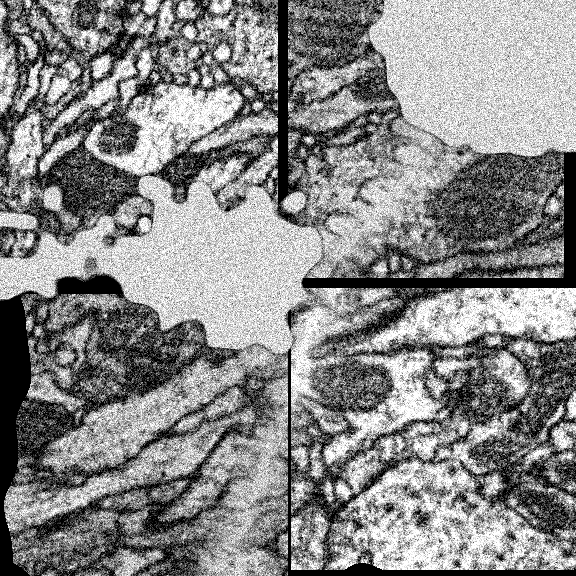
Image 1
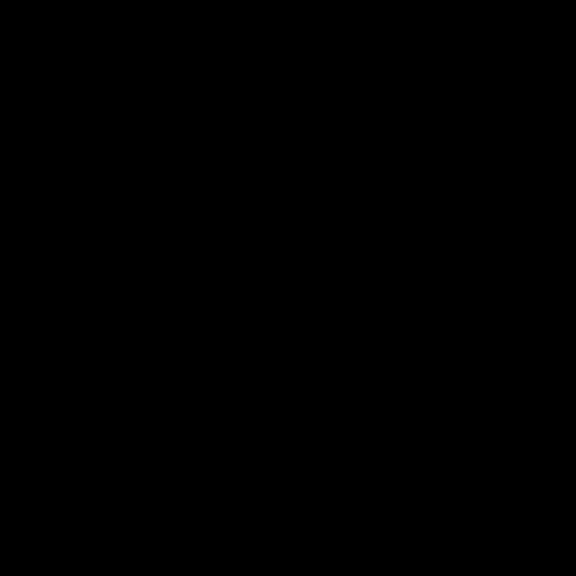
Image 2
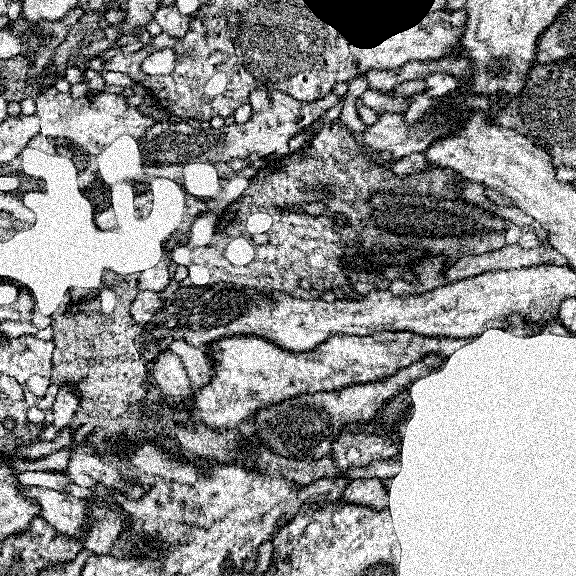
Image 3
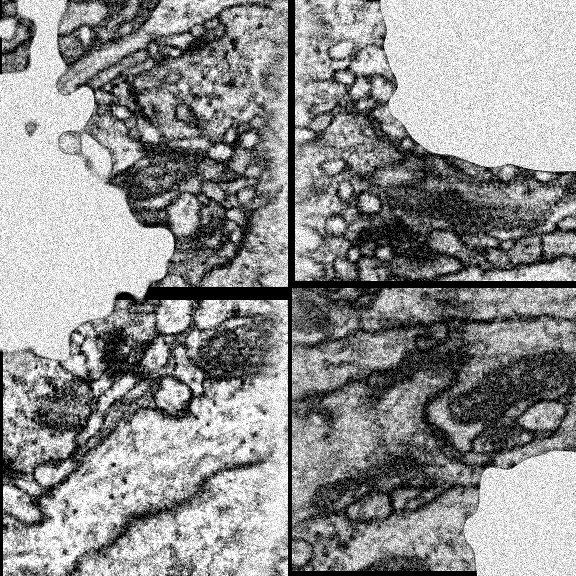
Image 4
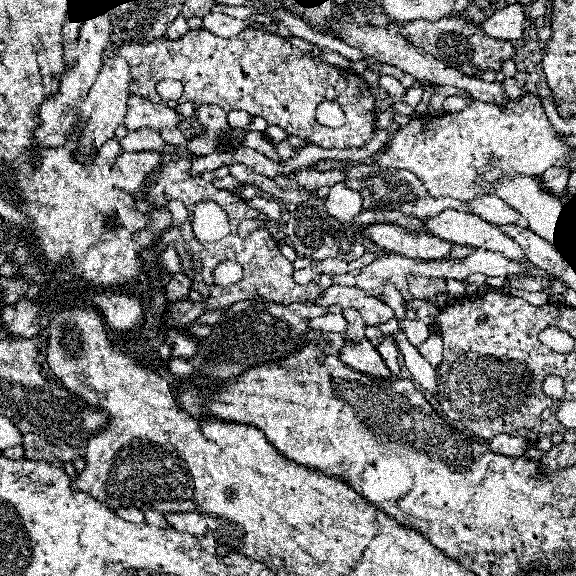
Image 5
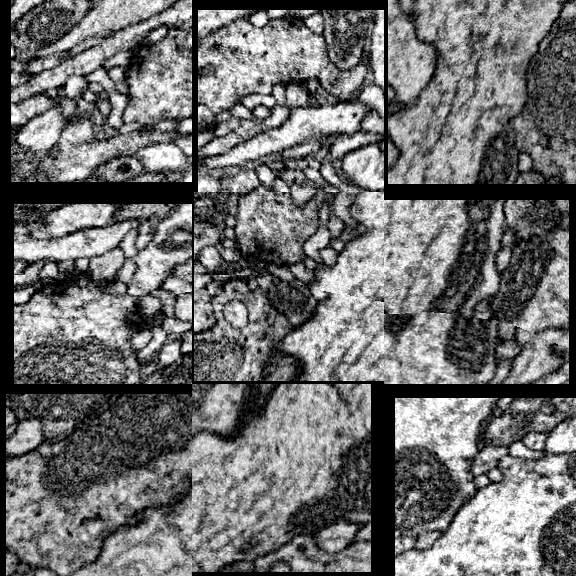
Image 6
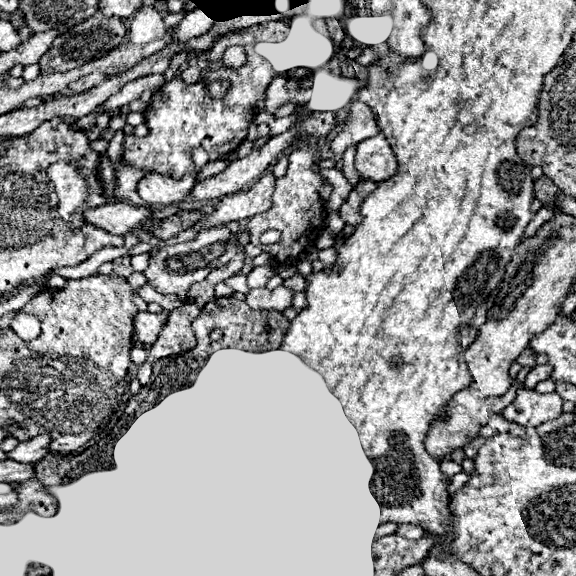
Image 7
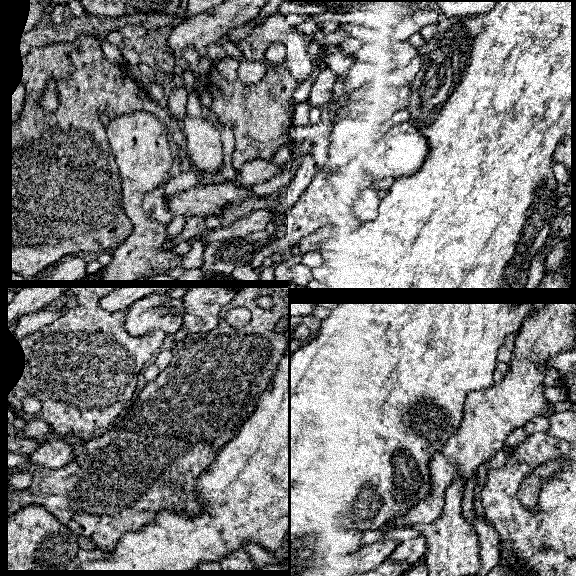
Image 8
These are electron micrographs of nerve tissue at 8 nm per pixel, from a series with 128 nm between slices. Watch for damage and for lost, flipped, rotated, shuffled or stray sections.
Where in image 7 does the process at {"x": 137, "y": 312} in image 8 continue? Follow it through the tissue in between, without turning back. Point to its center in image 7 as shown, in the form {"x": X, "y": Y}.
{"x": 147, "y": 325}

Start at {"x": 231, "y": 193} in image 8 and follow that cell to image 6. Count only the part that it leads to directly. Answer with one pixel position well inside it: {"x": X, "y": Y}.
{"x": 93, "y": 213}

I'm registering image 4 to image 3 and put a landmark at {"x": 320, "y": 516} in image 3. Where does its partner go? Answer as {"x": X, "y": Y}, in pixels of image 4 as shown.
{"x": 332, "y": 510}

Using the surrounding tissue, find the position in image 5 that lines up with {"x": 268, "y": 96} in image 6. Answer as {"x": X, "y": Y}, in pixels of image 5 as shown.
{"x": 235, "y": 112}

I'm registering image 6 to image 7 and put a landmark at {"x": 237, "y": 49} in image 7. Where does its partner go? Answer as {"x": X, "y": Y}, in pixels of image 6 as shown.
{"x": 218, "y": 36}

